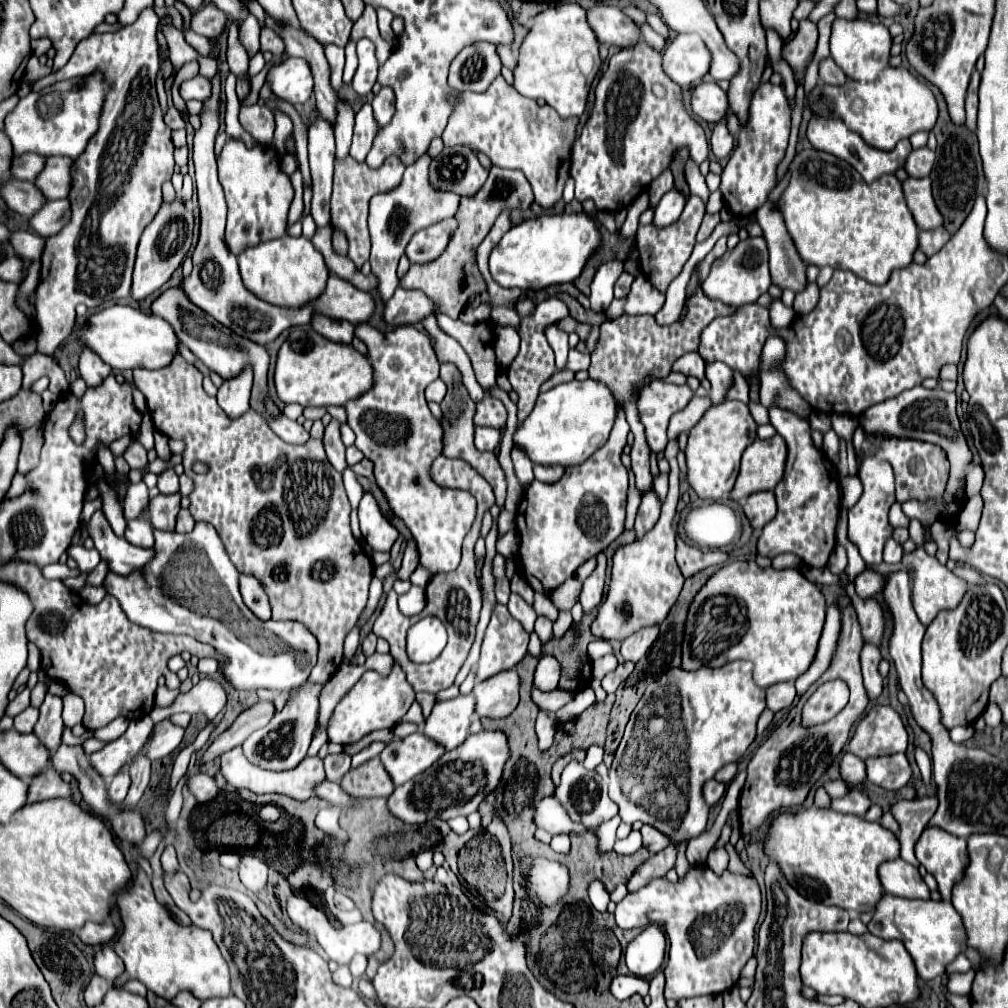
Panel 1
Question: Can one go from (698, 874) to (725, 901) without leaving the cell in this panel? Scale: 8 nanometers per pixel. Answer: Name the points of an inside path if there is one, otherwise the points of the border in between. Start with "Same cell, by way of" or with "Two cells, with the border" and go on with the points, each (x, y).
Same cell, by way of (719, 900)

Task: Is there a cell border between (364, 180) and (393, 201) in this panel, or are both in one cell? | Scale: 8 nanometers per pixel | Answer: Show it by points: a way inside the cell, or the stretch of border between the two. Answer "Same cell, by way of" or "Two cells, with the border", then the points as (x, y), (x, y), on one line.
Two cells, with the border (369, 260), (372, 247), (368, 230), (370, 200), (379, 193), (389, 192), (391, 189), (397, 188), (397, 185), (400, 185), (402, 181), (406, 166)

